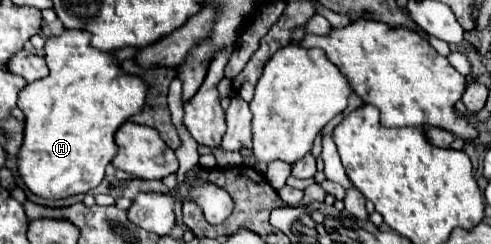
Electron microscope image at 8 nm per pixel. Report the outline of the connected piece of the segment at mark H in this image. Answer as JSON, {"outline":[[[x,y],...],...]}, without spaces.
{"outline":[[[64,29],[60,35],[48,37],[44,45],[44,59],[50,75],[28,83],[20,93],[20,109],[26,115],[24,143],[18,153],[18,169],[26,187],[48,199],[62,199],[76,193],[86,193],[100,185],[106,165],[118,153],[114,133],[122,123],[138,115],[146,105],[148,85],[140,75],[124,73],[114,53],[90,47],[90,33],[78,29]]]}

